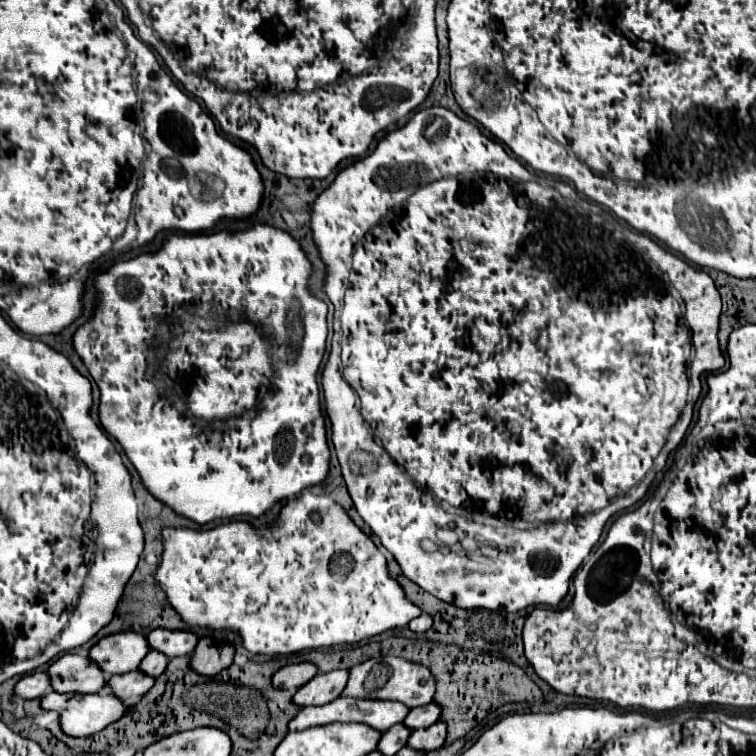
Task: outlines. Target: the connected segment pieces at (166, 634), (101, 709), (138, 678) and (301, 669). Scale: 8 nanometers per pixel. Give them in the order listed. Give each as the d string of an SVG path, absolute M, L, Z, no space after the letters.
M152 630L148 634L148 642L152 650L160 650L166 656L174 658L174 656L184 656L184 654L192 654L192 648L196 648L196 640L198 634L190 632L190 630Z
M50 692L42 698L42 708L44 710L56 710L60 714L60 724L62 730L70 736L92 736L96 732L100 732L102 728L106 728L108 724L120 720L130 708L116 700L116 696L112 696L112 692L98 692L98 694L58 694L58 692Z
M132 670L126 674L110 676L108 686L120 700L124 700L128 706L134 706L154 686L154 682L154 678L144 676L140 670Z
M300 662L300 664L288 664L284 668L280 668L274 678L272 684L276 688L286 688L286 690L298 690L300 686L304 686L308 680L312 680L318 674L318 666L312 662Z

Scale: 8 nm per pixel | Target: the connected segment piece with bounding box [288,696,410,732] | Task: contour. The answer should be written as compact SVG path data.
M340 696L324 706L308 706L304 710L298 712L298 716L288 724L288 730L306 730L312 726L322 726L322 724L330 724L330 722L362 722L368 724L380 732L386 732L390 726L402 722L406 718L406 714L410 712L410 708L404 708L404 704L396 704L394 700L352 700L346 696Z

